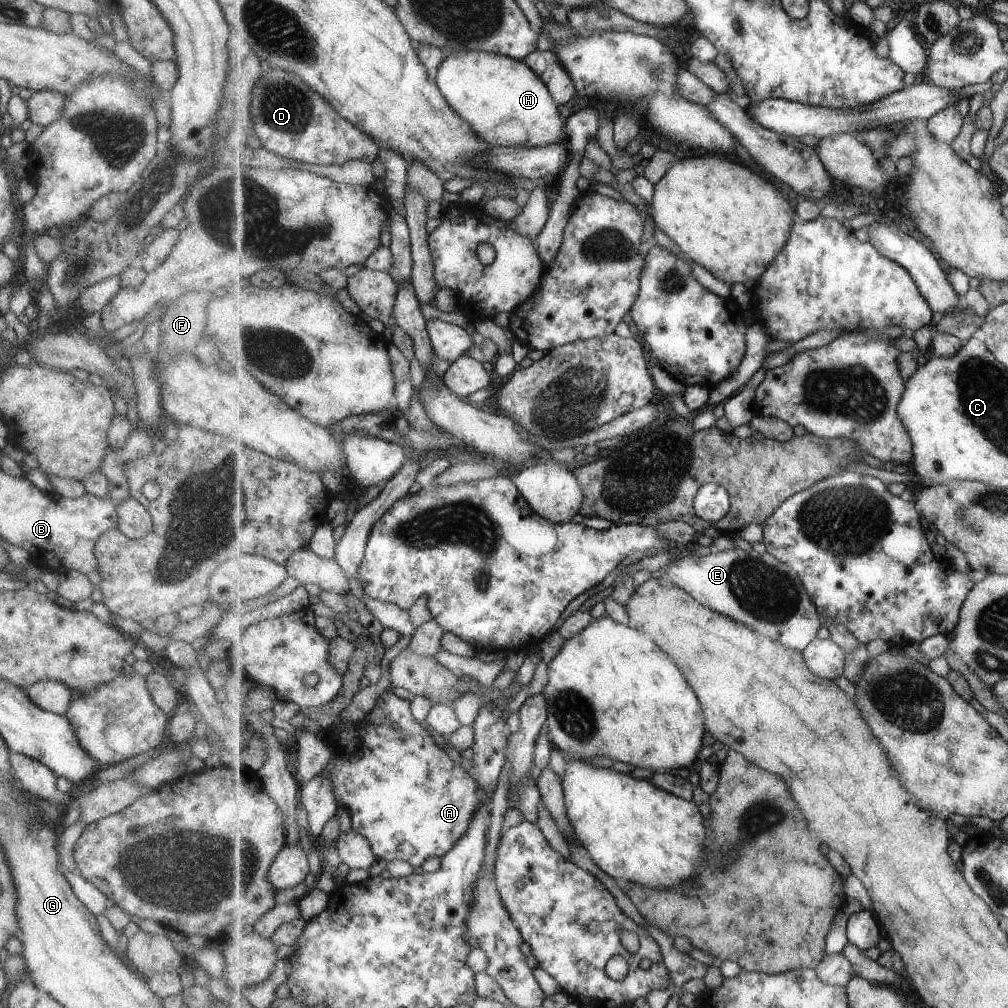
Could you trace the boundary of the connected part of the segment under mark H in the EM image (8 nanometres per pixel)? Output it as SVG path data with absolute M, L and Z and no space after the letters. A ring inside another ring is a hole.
M459 52L457 56L449 56L437 76L433 79L441 90L451 108L471 124L477 136L487 142L490 147L543 148L551 144L559 144L566 138L563 127L565 119L559 112L559 104L547 89L546 82L531 70L524 61L517 61L498 53Z

